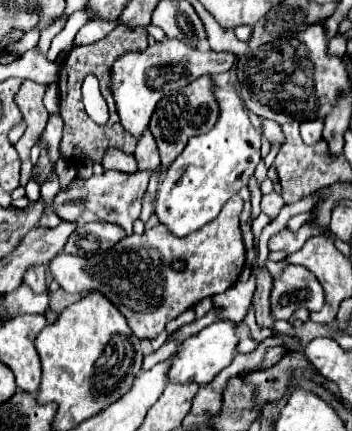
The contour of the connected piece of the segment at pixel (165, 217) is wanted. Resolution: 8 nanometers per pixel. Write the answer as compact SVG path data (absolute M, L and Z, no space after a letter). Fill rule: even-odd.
M214 82L212 92L220 106L218 122L208 134L188 140L188 146L172 162L156 192L154 212L158 222L164 224L174 236L186 236L208 224L208 220L214 220L226 200L246 186L256 164L260 162L260 134L254 130L238 92L230 82Z

